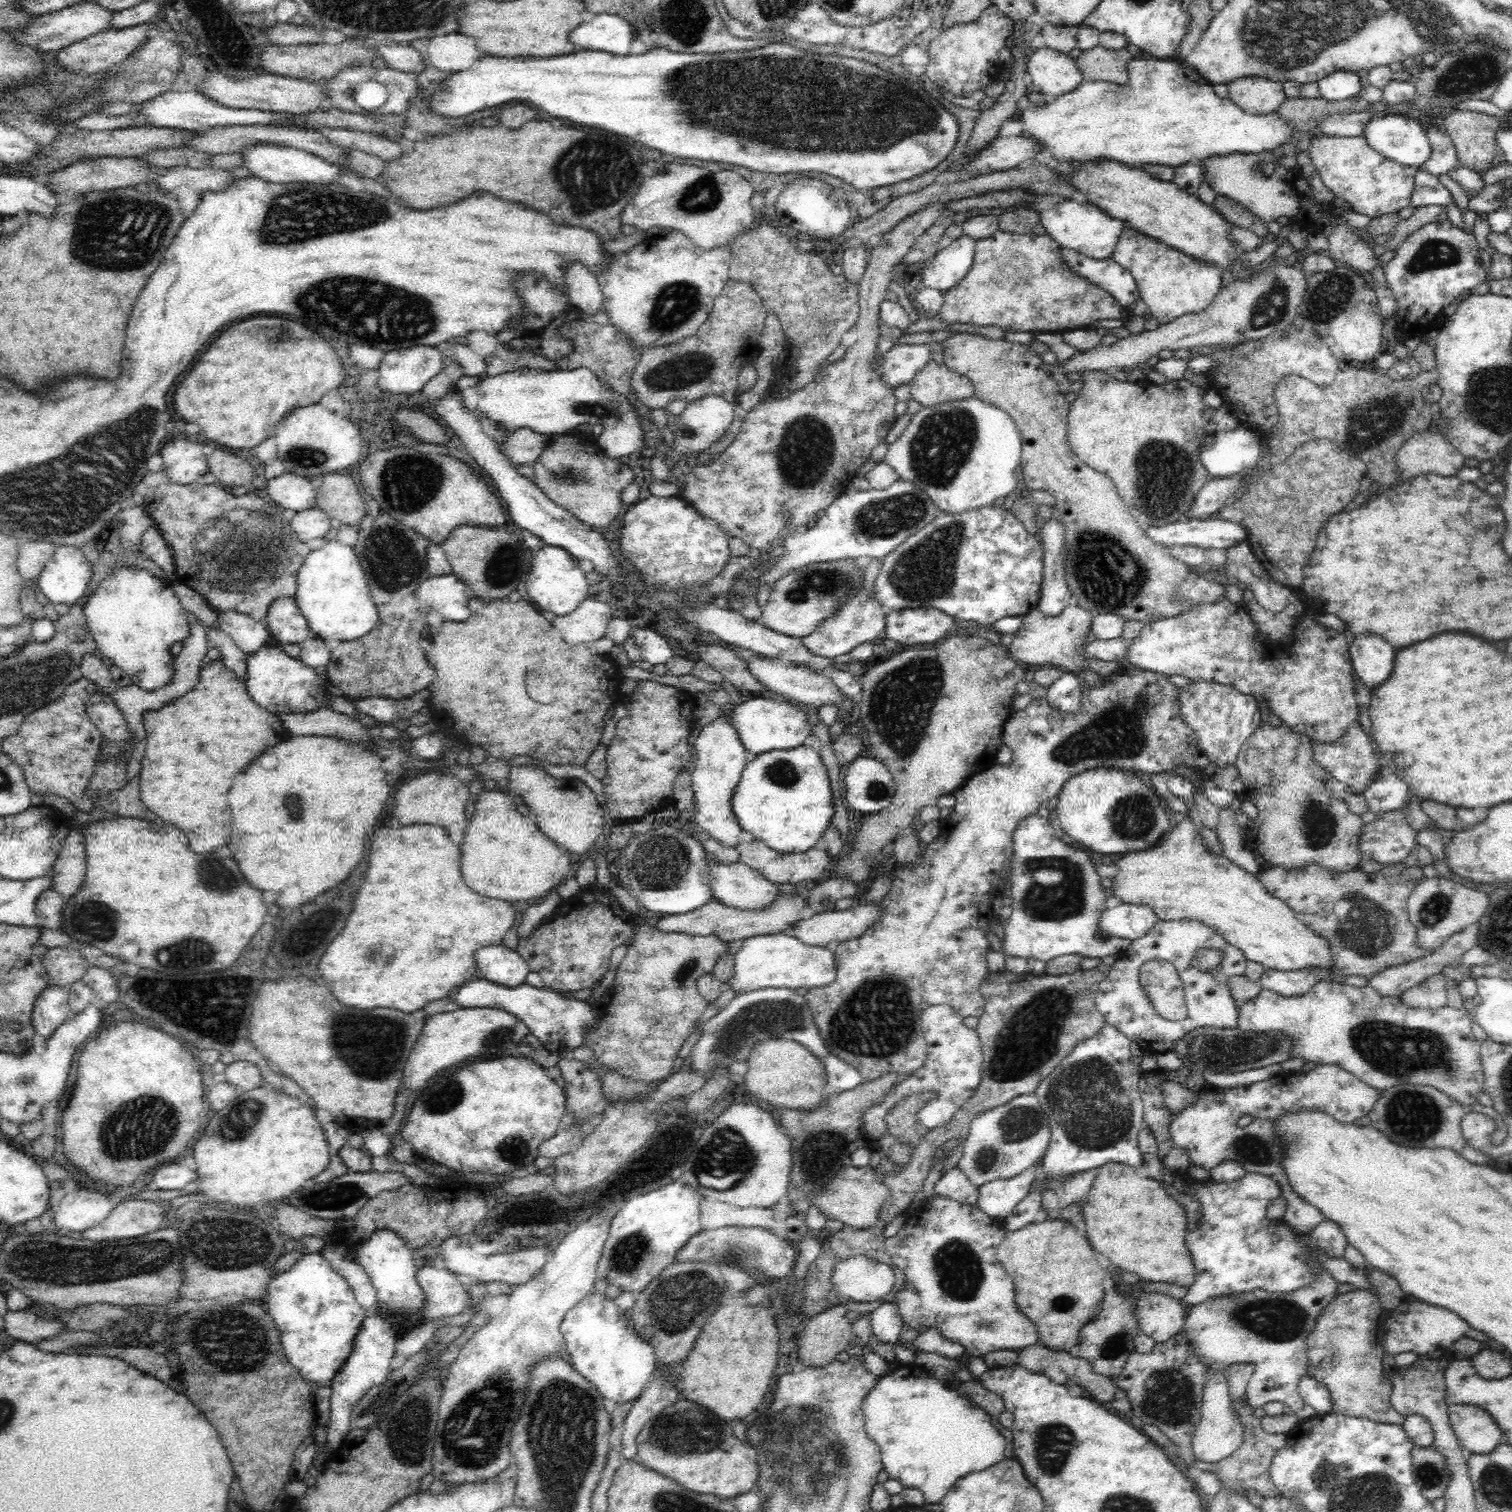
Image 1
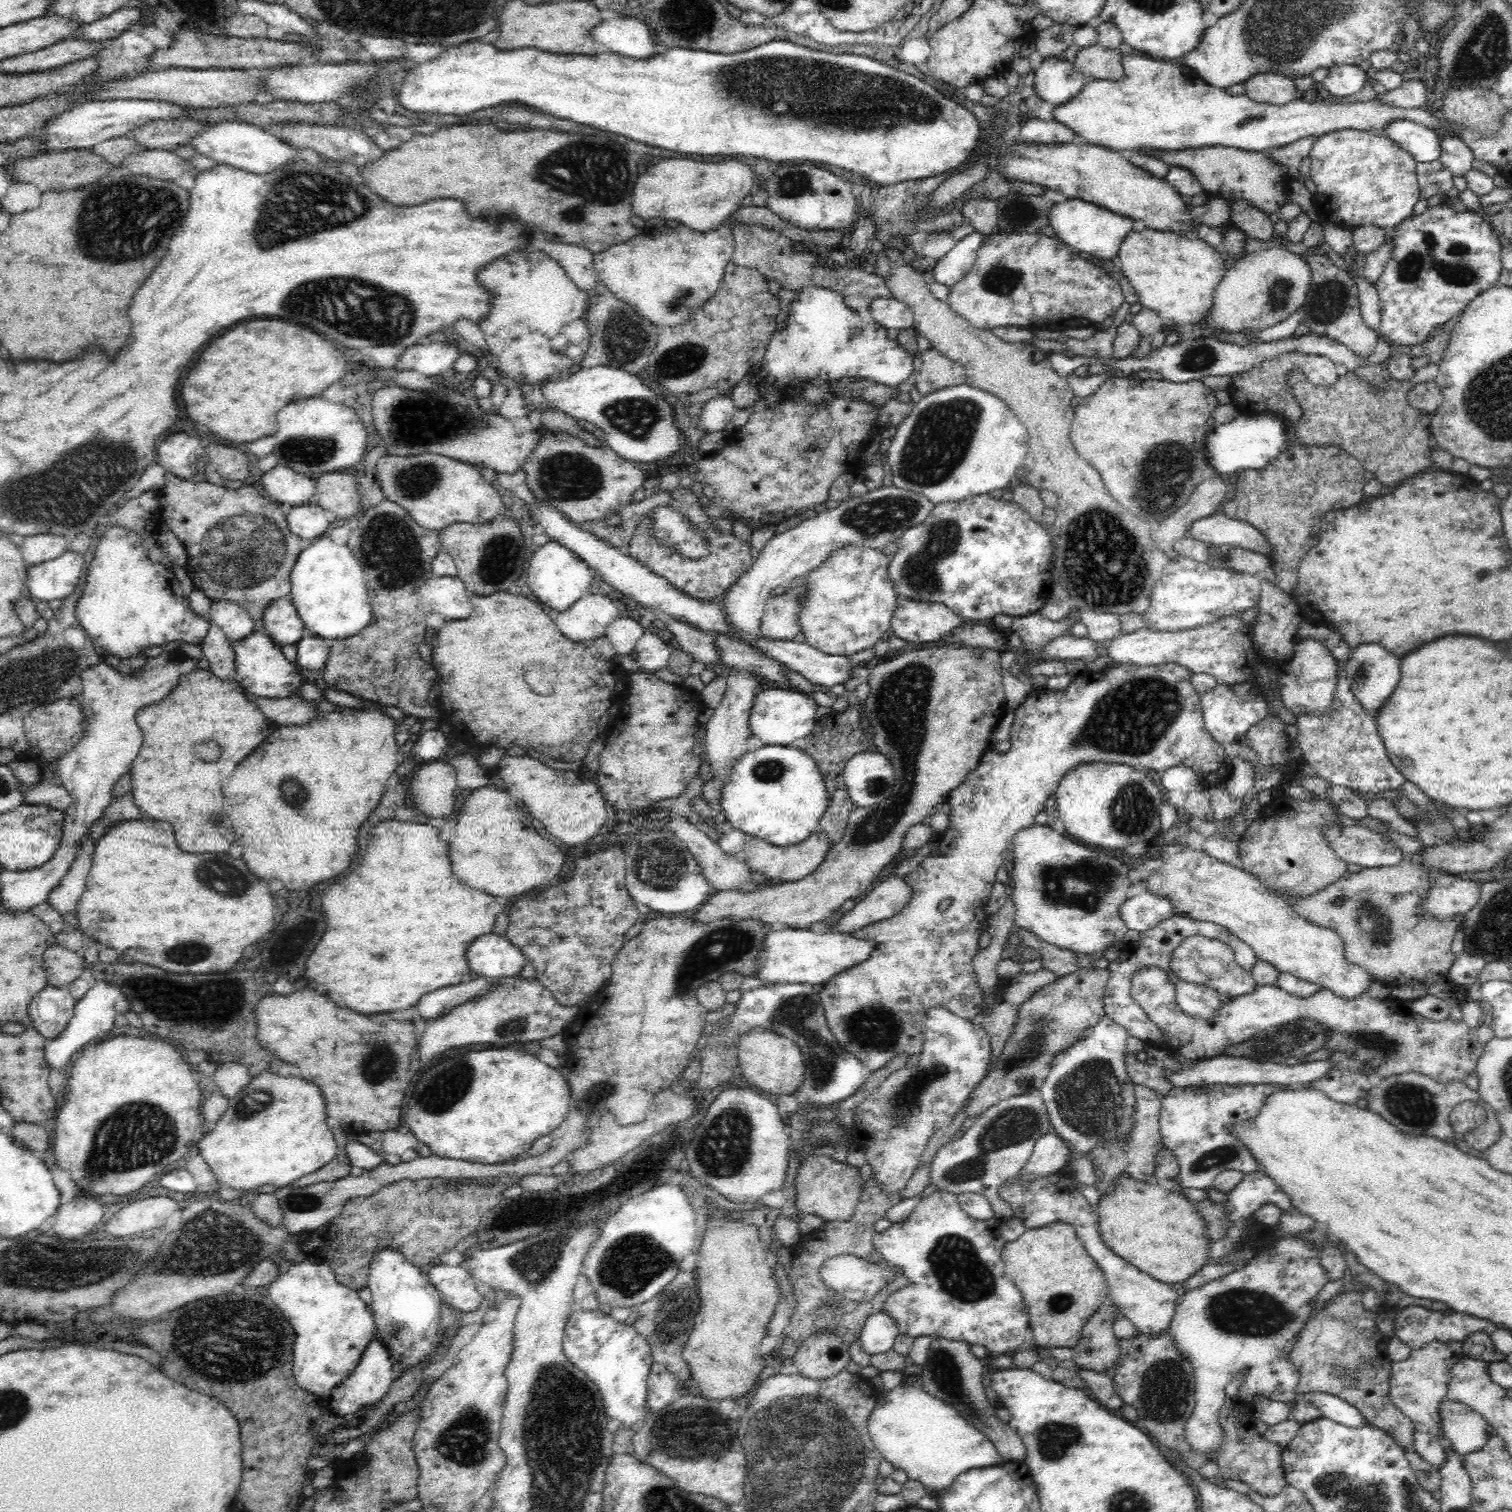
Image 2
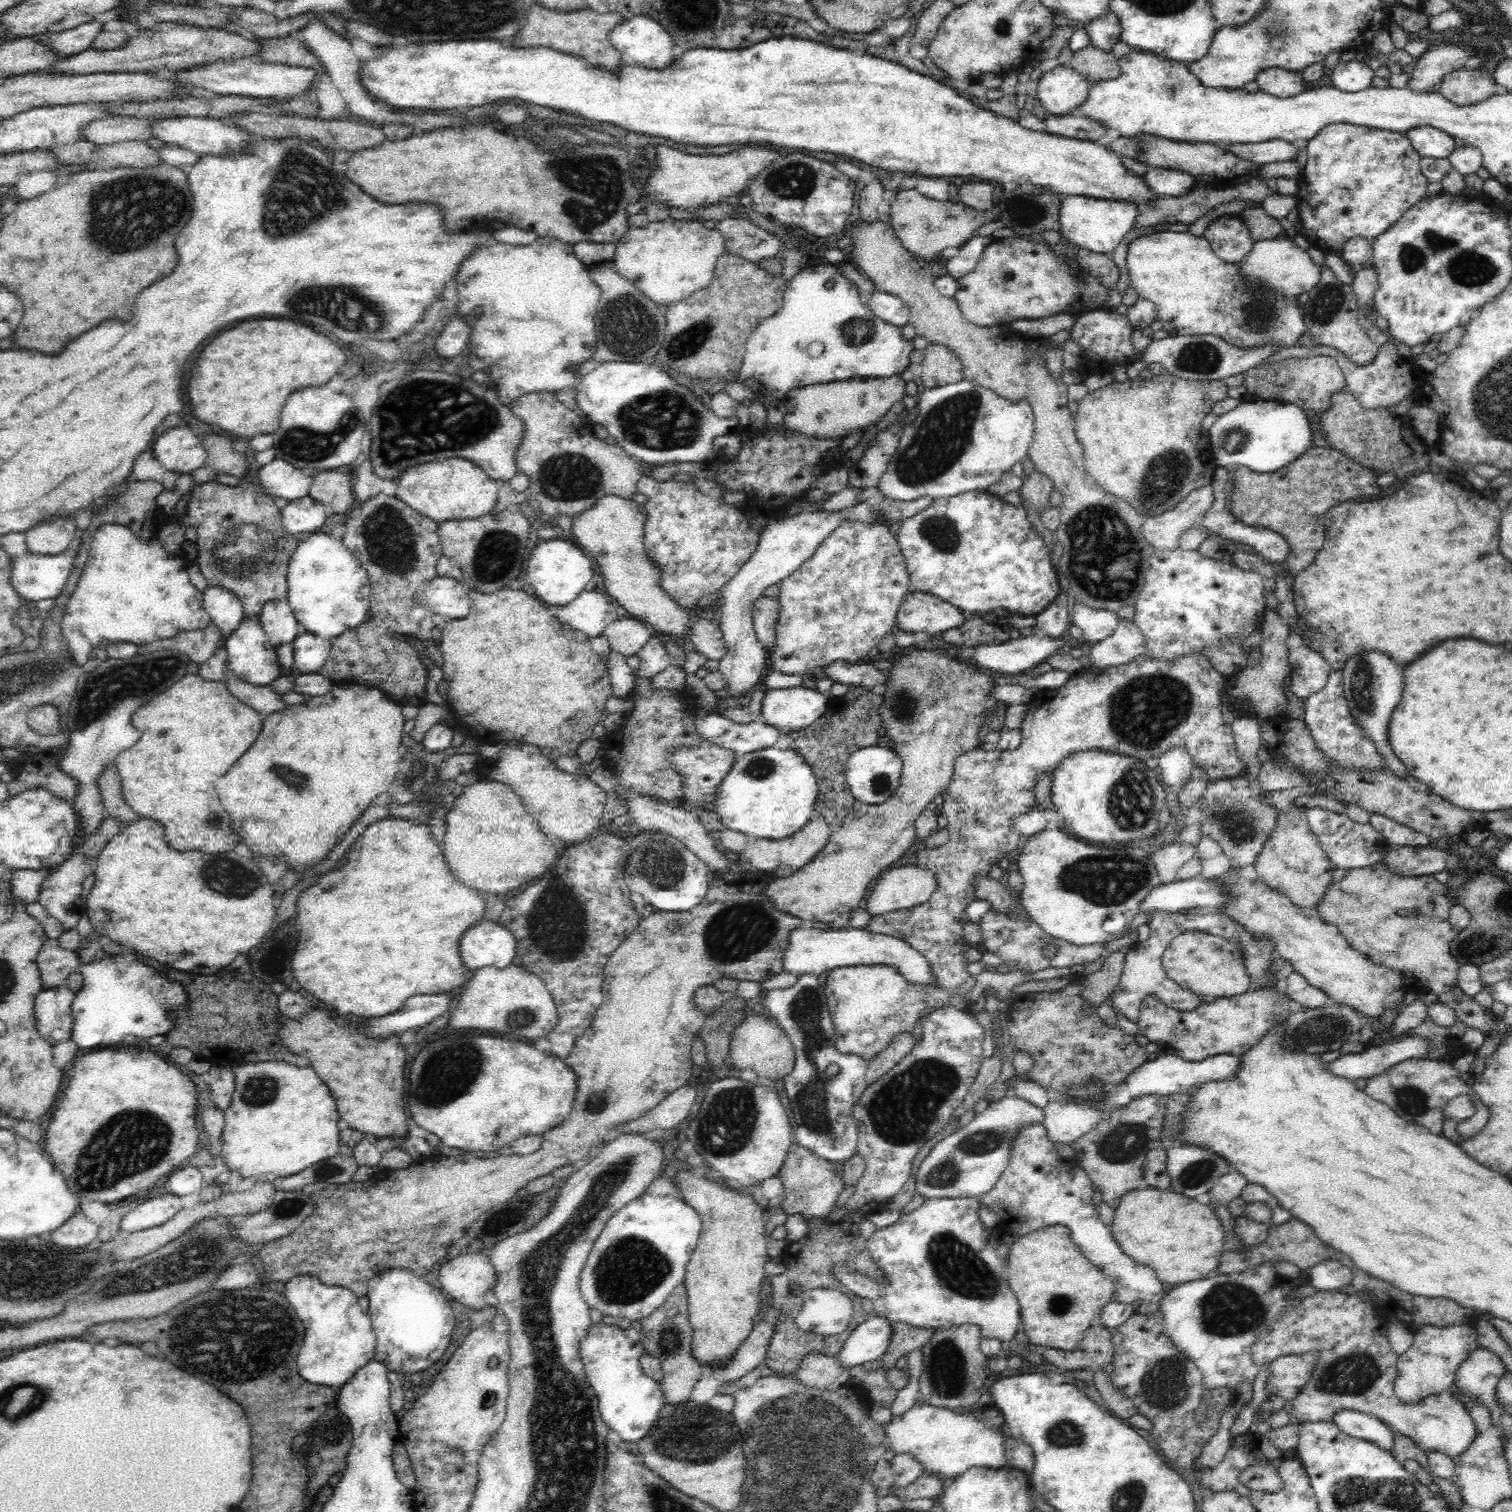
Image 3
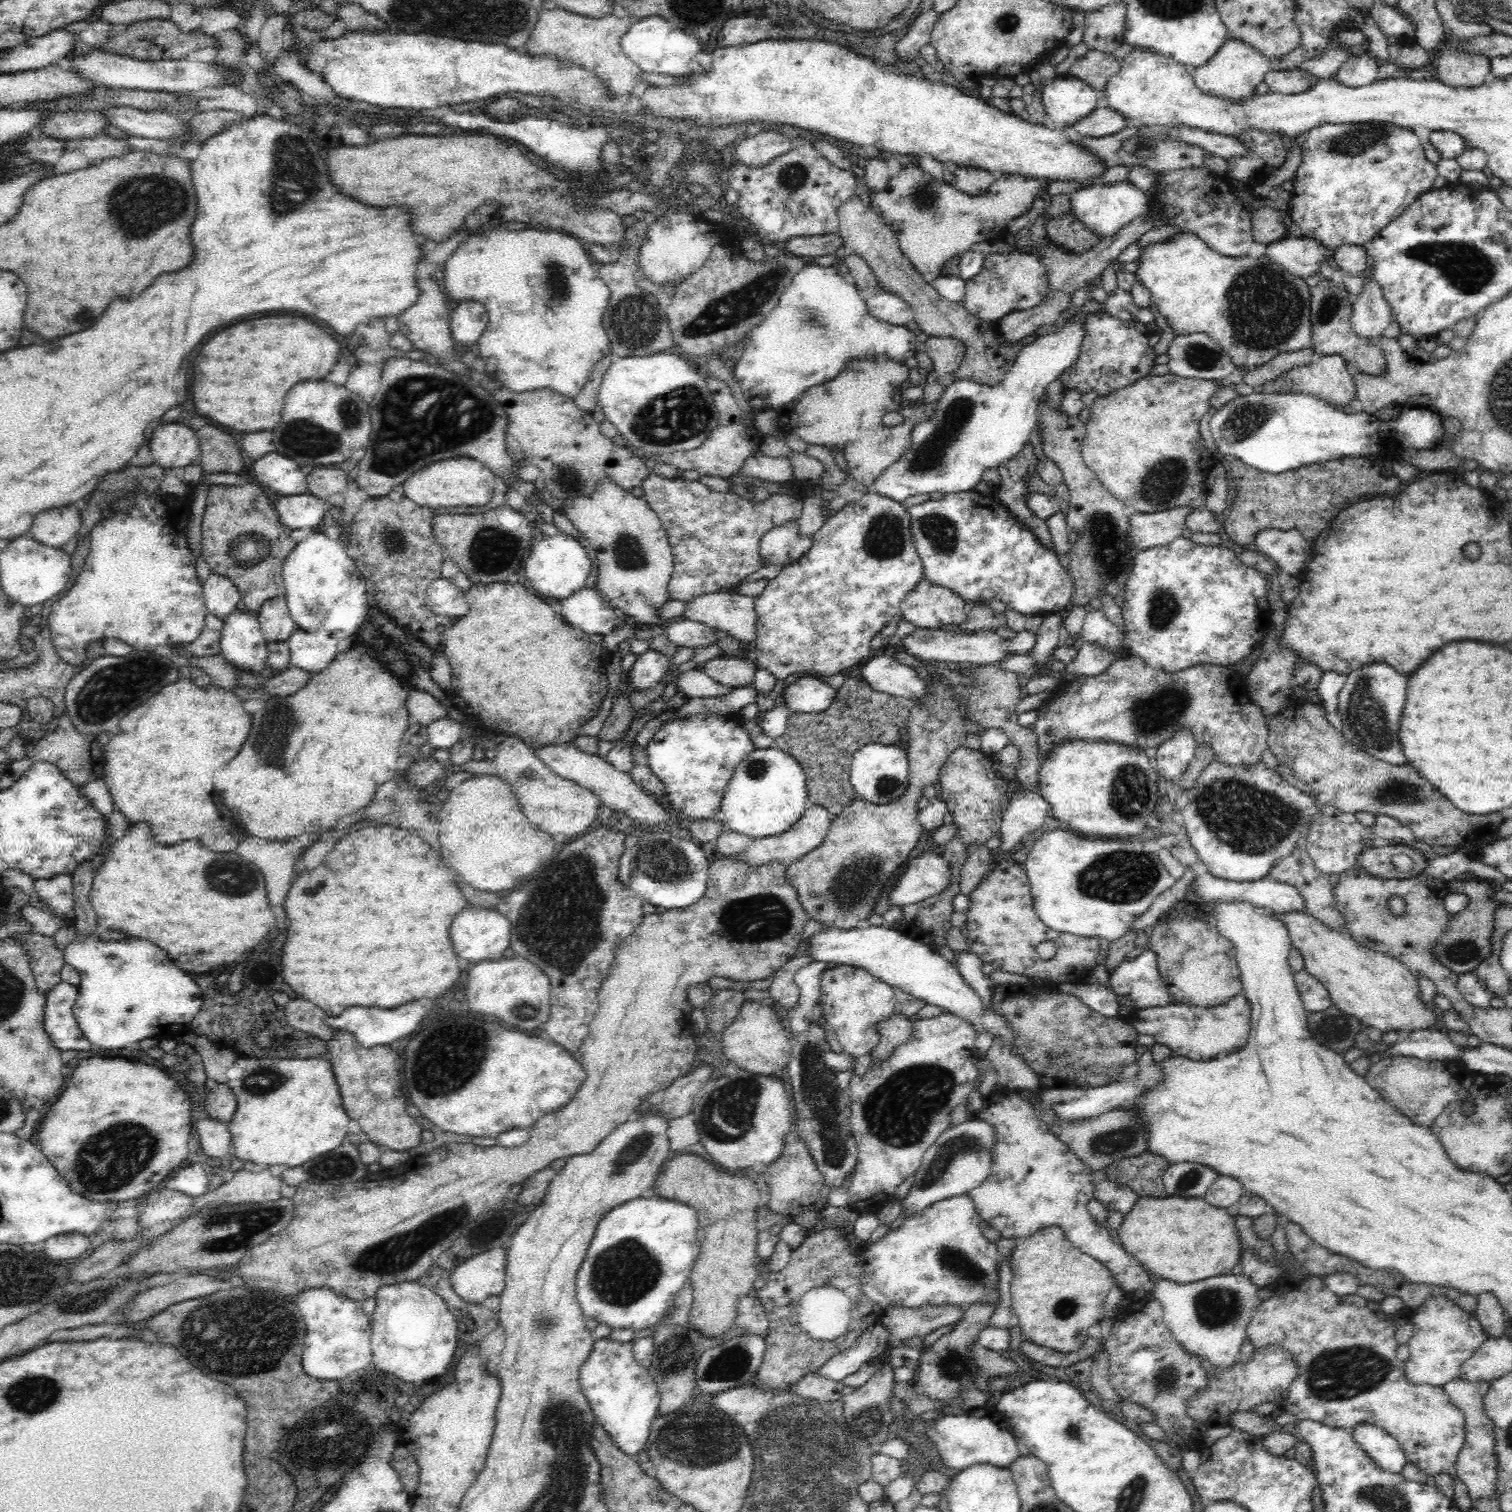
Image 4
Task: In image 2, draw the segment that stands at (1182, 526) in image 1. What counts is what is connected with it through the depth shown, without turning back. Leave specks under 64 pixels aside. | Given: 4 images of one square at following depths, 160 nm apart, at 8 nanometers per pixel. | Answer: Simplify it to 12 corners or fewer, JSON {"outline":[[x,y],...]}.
{"outline":[[1220,511],[1192,522],[1185,536],[1266,557],[1259,529]]}

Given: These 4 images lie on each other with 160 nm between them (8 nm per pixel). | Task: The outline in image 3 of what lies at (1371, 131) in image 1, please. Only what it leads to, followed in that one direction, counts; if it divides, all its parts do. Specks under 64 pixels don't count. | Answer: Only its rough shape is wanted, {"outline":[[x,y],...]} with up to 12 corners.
{"outline":[[1429,126],[1405,135],[1420,158],[1446,159],[1453,136]]}

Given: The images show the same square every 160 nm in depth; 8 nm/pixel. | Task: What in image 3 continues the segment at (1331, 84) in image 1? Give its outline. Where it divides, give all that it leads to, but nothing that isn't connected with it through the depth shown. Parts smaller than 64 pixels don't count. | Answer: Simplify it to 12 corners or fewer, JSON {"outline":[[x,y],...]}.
{"outline":[[1366,60],[1340,62],[1333,68],[1333,88],[1360,92],[1371,87]]}

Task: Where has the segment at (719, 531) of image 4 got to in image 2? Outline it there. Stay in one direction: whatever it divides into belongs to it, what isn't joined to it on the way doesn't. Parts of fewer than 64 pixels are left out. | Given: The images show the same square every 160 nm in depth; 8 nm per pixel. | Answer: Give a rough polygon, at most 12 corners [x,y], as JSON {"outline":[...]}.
{"outline":[[692,490],[670,508],[705,536],[704,557],[681,557],[646,515],[629,555],[673,587],[712,600],[750,569],[750,546],[712,530]]}

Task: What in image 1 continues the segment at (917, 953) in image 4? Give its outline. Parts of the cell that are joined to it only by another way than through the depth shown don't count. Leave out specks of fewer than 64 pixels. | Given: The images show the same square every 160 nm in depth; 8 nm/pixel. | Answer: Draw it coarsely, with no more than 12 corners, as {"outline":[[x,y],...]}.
{"outline":[[784,934],[741,942],[736,994],[804,990],[836,977],[835,953]]}

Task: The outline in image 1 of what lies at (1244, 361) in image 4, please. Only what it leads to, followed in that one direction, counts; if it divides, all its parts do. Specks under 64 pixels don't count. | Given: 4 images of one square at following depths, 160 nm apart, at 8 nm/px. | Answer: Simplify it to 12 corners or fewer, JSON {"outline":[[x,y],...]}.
{"outline":[[1124,228],[1111,257],[1162,325],[1202,312],[1221,269]]}

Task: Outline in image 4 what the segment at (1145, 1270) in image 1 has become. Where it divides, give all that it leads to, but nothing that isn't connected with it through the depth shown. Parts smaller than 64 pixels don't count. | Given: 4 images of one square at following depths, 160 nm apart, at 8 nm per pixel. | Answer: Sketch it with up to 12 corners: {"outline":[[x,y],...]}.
{"outline":[[1139,1196],[1118,1242],[1155,1278],[1231,1274],[1233,1212]]}

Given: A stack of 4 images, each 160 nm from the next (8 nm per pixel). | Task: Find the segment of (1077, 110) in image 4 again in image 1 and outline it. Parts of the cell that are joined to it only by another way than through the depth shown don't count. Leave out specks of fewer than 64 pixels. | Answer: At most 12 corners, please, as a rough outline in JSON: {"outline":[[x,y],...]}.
{"outline":[[1048,47],[1029,51],[1038,93],[1056,97],[1083,81],[1075,59]]}

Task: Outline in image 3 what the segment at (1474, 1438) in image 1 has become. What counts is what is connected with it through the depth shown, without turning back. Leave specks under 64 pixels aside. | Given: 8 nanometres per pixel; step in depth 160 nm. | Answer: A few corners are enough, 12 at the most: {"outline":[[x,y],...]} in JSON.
{"outline":[[1312,1292],[1251,1348],[1317,1351],[1288,1404],[1297,1424],[1349,1409],[1425,1454],[1476,1438],[1449,1391],[1407,1404],[1387,1320],[1360,1296]]}

